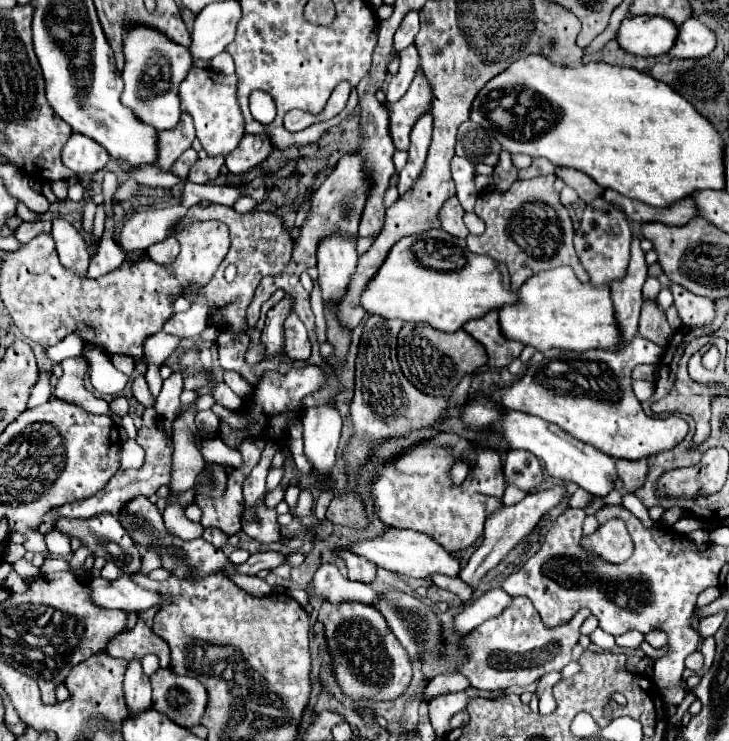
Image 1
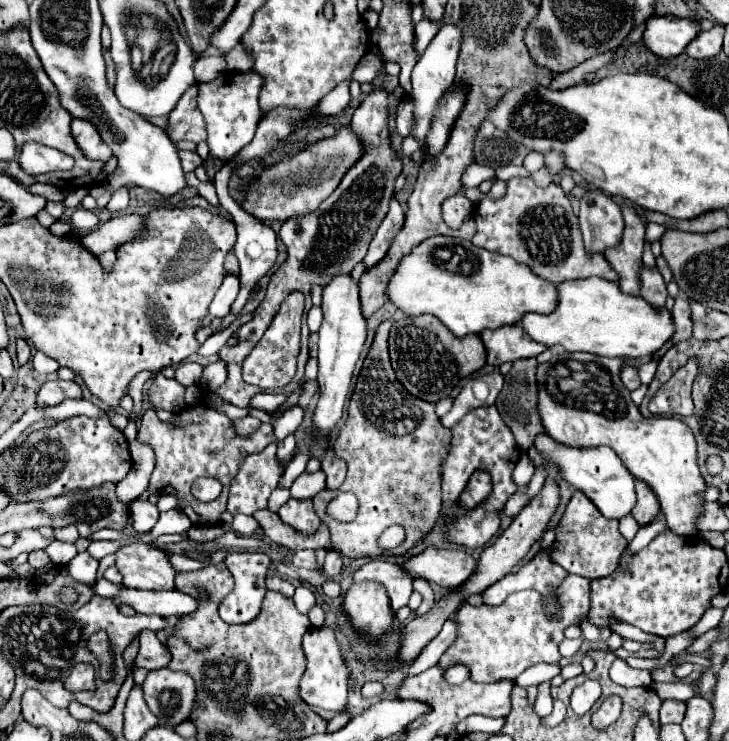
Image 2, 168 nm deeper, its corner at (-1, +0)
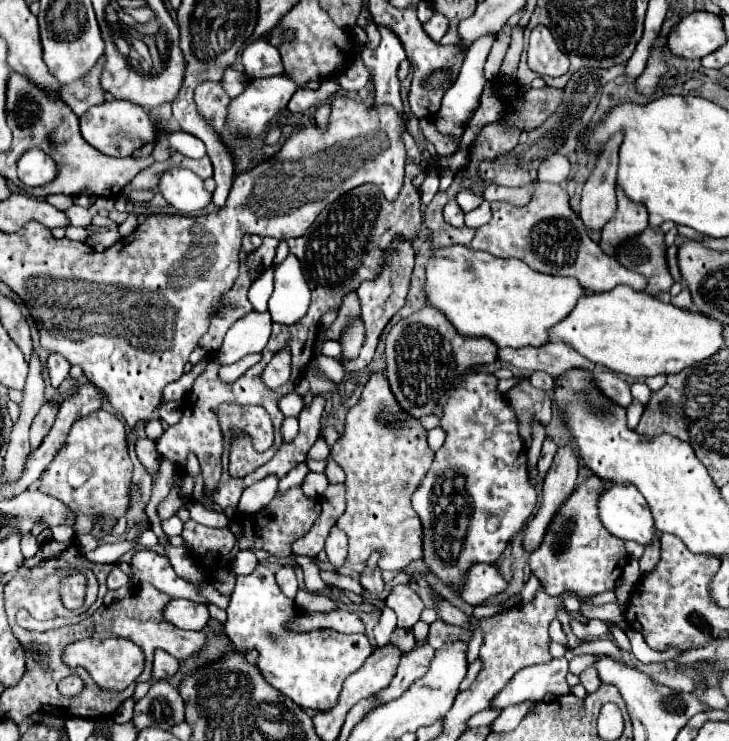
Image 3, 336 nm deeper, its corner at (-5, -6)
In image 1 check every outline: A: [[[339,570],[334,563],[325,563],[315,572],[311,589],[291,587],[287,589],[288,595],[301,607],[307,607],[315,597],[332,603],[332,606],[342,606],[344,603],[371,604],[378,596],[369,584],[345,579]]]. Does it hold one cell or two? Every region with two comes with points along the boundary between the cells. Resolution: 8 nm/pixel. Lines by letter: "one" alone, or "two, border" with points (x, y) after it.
A: one

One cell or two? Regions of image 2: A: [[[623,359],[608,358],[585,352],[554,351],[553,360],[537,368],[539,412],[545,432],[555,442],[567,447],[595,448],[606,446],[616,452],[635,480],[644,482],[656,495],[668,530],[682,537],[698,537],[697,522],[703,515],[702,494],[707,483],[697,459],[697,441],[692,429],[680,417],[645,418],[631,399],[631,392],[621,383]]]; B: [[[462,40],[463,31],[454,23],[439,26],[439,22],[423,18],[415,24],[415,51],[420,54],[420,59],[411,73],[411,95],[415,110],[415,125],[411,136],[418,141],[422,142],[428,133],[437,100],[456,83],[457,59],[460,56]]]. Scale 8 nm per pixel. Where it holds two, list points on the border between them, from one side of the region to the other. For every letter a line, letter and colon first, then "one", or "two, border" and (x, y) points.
A: one
B: two, border (440, 26), (430, 40), (421, 54)

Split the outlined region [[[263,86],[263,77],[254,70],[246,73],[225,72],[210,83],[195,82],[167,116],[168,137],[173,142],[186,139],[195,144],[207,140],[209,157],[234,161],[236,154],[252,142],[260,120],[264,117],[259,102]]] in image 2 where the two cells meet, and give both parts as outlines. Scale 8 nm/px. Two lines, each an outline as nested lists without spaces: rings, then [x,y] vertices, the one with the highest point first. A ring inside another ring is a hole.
[[[254,70],[246,73],[225,72],[210,83],[199,84],[197,105],[206,120],[209,157],[234,161],[236,154],[252,142],[264,117],[259,102],[263,86],[263,77]]]
[[[195,82],[168,114],[167,134],[173,142],[186,139],[198,144],[199,141],[207,140],[206,120],[197,105],[198,94],[199,83]]]

